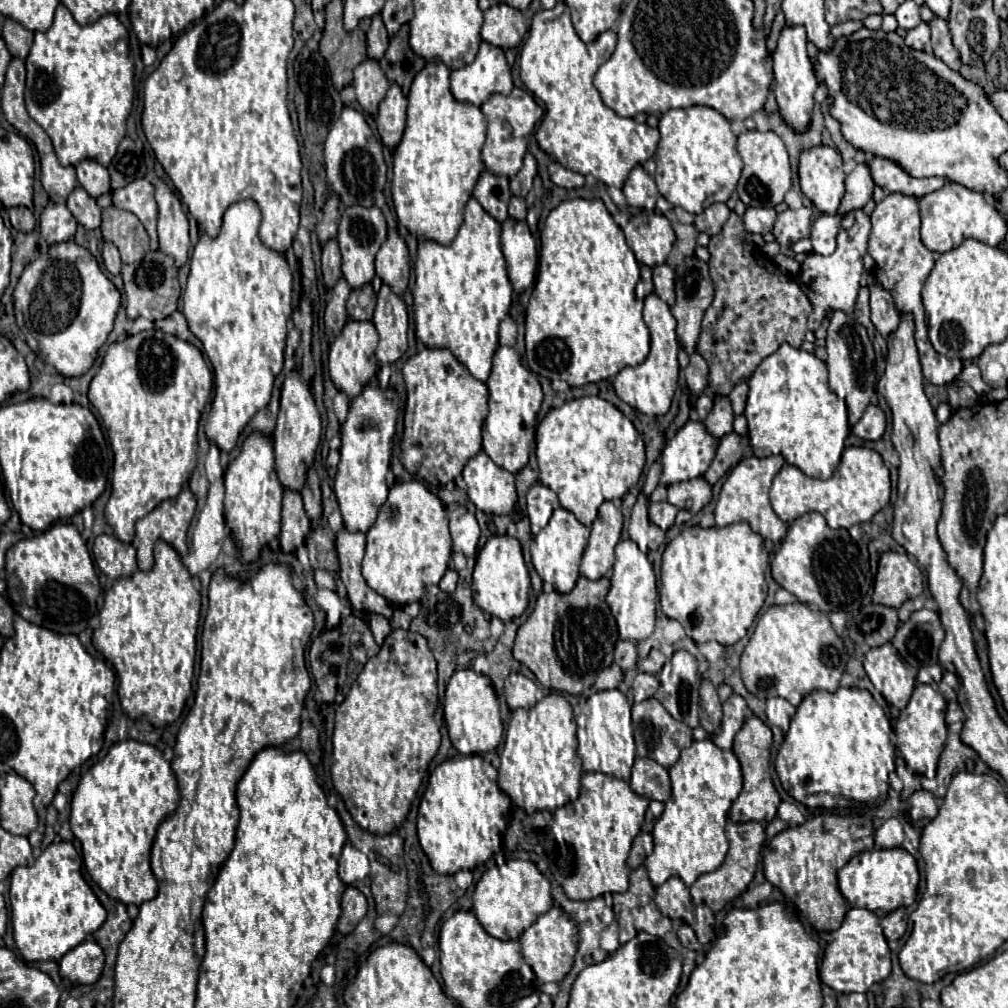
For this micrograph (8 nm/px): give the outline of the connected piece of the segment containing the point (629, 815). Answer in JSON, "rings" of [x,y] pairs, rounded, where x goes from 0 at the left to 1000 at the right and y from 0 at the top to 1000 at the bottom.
{"rings":[[[578,767],[576,771],[578,781],[572,791],[572,795],[566,795],[549,807],[549,816],[543,824],[541,832],[541,846],[545,850],[545,862],[549,866],[549,872],[561,882],[564,892],[582,894],[590,892],[600,886],[618,886],[622,884],[622,872],[624,872],[624,860],[622,860],[622,848],[626,842],[626,836],[630,828],[634,826],[638,818],[638,809],[644,801],[644,793],[636,791],[626,785],[624,777],[600,767]]]}

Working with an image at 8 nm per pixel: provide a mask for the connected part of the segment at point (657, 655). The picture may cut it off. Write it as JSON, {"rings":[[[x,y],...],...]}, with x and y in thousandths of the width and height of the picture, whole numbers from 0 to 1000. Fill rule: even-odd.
{"rings":[[[647,644],[643,651],[634,657],[633,665],[645,669],[653,668],[661,657],[661,652],[651,644]]]}

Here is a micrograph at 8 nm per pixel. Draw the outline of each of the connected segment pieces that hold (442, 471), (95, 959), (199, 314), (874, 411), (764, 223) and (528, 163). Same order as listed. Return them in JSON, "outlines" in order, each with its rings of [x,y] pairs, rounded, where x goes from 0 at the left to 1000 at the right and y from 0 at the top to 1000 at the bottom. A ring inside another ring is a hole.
{"outlines":[[[[418,346],[400,362],[404,400],[400,412],[398,459],[430,483],[457,471],[461,457],[477,447],[477,424],[483,414],[483,382],[471,376],[445,346]]],[[[86,932],[59,953],[59,965],[72,975],[94,975],[102,963],[102,955],[100,939],[92,932]]],[[[251,197],[231,201],[221,213],[221,225],[215,235],[199,231],[189,253],[189,269],[182,289],[182,313],[186,314],[189,330],[199,336],[213,370],[213,394],[203,430],[219,447],[229,447],[247,416],[265,404],[271,378],[281,364],[285,318],[289,314],[289,267],[281,251],[261,243],[257,223],[259,207]]],[[[862,402],[856,414],[846,422],[846,430],[858,438],[870,438],[878,428],[878,410],[870,402]]],[[[741,205],[737,213],[737,223],[743,231],[763,231],[769,221],[769,207],[767,205]]],[[[523,150],[521,158],[519,158],[519,166],[515,168],[515,172],[511,176],[507,176],[507,188],[509,188],[509,193],[515,193],[515,195],[521,195],[529,184],[529,176],[533,174],[533,160],[531,156]]]]}

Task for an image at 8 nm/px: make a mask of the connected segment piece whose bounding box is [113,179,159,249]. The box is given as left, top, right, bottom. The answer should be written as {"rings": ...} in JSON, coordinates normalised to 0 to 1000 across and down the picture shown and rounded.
{"rings":[[[136,178],[130,180],[126,186],[112,189],[112,203],[134,211],[150,235],[150,247],[158,247],[156,201],[152,193],[154,193],[154,186],[146,178]]]}

